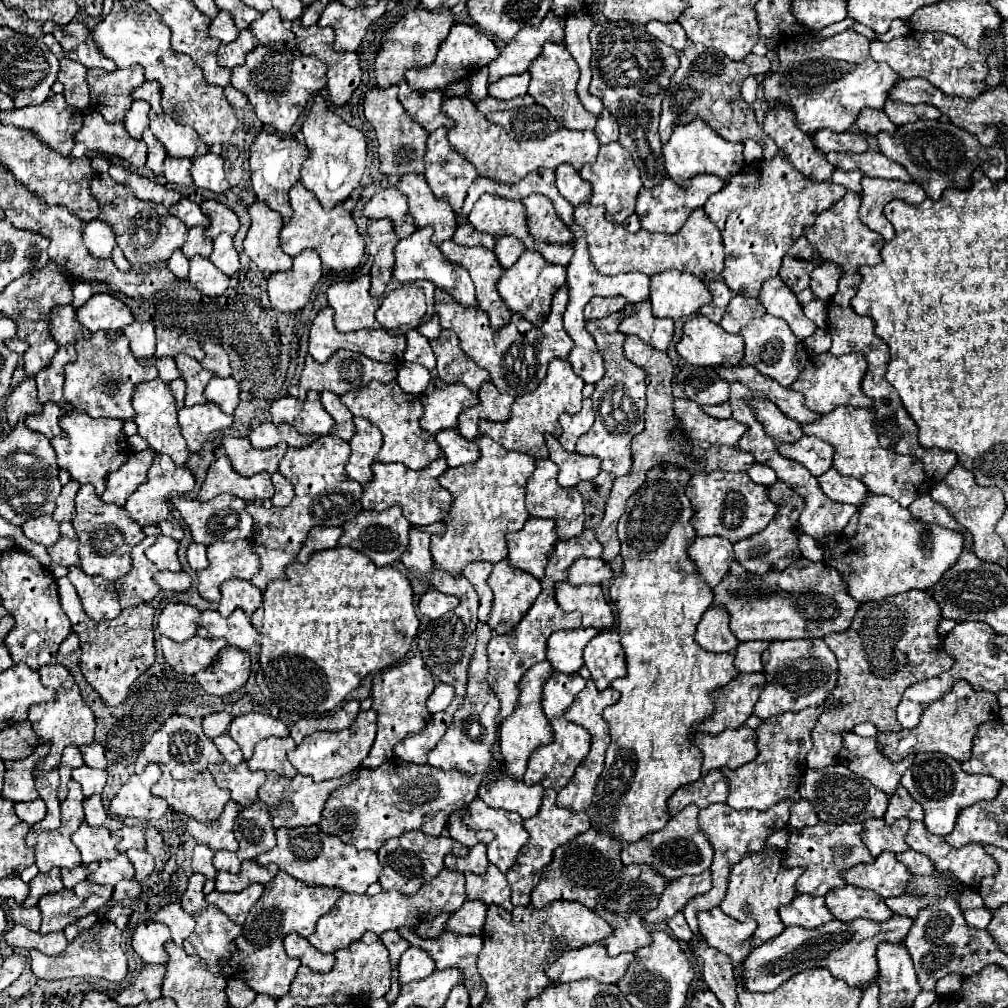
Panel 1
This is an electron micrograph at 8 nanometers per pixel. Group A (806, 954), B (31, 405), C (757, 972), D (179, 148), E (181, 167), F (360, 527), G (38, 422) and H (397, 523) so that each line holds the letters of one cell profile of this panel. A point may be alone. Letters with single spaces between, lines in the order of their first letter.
A C
B
D
E
F H
G

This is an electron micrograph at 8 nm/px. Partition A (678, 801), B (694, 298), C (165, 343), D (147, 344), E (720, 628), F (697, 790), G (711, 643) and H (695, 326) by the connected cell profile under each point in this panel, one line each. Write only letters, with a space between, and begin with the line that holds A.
A F
B
C
D
E G
H

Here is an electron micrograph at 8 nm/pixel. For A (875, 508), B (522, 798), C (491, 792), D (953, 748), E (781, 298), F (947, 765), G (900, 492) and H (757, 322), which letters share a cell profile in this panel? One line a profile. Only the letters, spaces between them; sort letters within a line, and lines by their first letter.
A
B C
D
E
F
G
H

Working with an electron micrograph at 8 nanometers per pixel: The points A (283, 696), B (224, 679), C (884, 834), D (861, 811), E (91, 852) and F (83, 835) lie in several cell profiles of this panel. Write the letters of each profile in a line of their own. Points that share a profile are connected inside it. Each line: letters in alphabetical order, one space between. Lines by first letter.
A
B
C
D
E F

